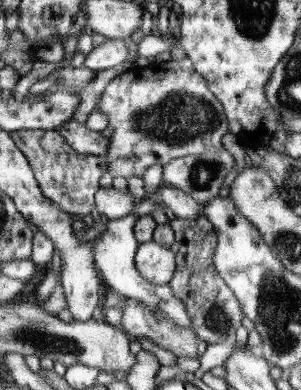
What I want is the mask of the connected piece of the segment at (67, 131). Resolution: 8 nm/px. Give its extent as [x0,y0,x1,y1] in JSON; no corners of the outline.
[57,119,110,157]

